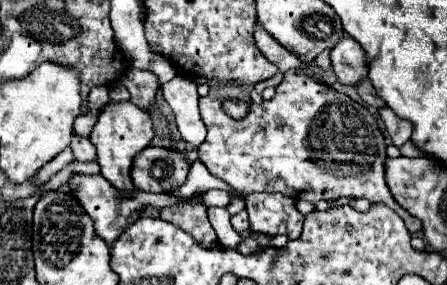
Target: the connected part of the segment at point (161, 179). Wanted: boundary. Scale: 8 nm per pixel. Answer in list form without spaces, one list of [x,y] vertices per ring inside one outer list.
[[[148,146],[148,148],[144,148],[142,152],[136,154],[130,176],[132,176],[136,190],[168,192],[168,188],[178,188],[186,182],[188,170],[190,170],[190,164],[188,164],[184,152],[174,150],[174,148],[160,148],[160,146],[156,146],[156,150],[154,150],[154,146]]]

